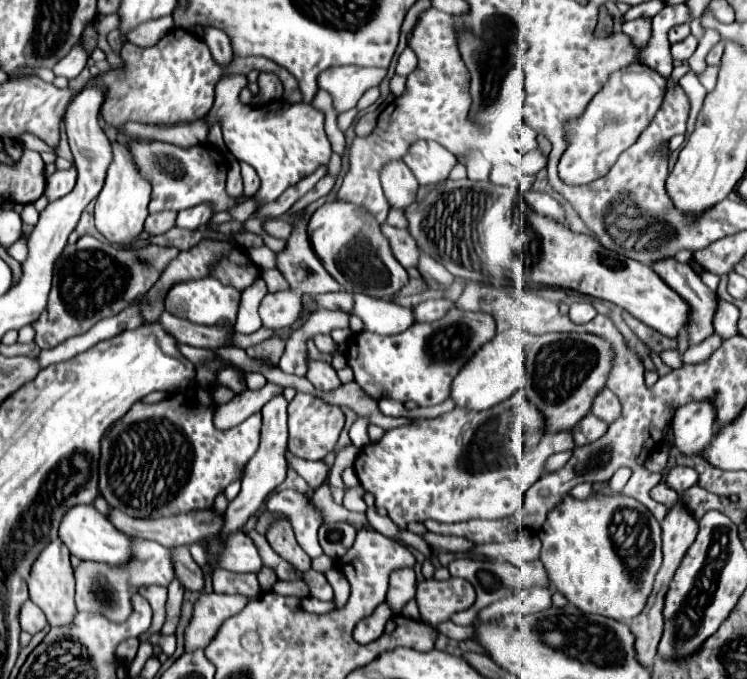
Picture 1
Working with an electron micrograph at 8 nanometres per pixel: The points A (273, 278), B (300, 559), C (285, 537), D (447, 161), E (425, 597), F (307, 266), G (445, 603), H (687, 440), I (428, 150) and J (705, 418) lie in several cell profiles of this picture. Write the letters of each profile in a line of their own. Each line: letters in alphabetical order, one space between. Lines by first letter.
A
B C
D I
E G
F
H J

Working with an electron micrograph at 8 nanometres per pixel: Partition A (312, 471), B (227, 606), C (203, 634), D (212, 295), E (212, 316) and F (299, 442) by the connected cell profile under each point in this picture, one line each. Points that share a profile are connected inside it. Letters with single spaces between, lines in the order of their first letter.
A
B C
D E
F

